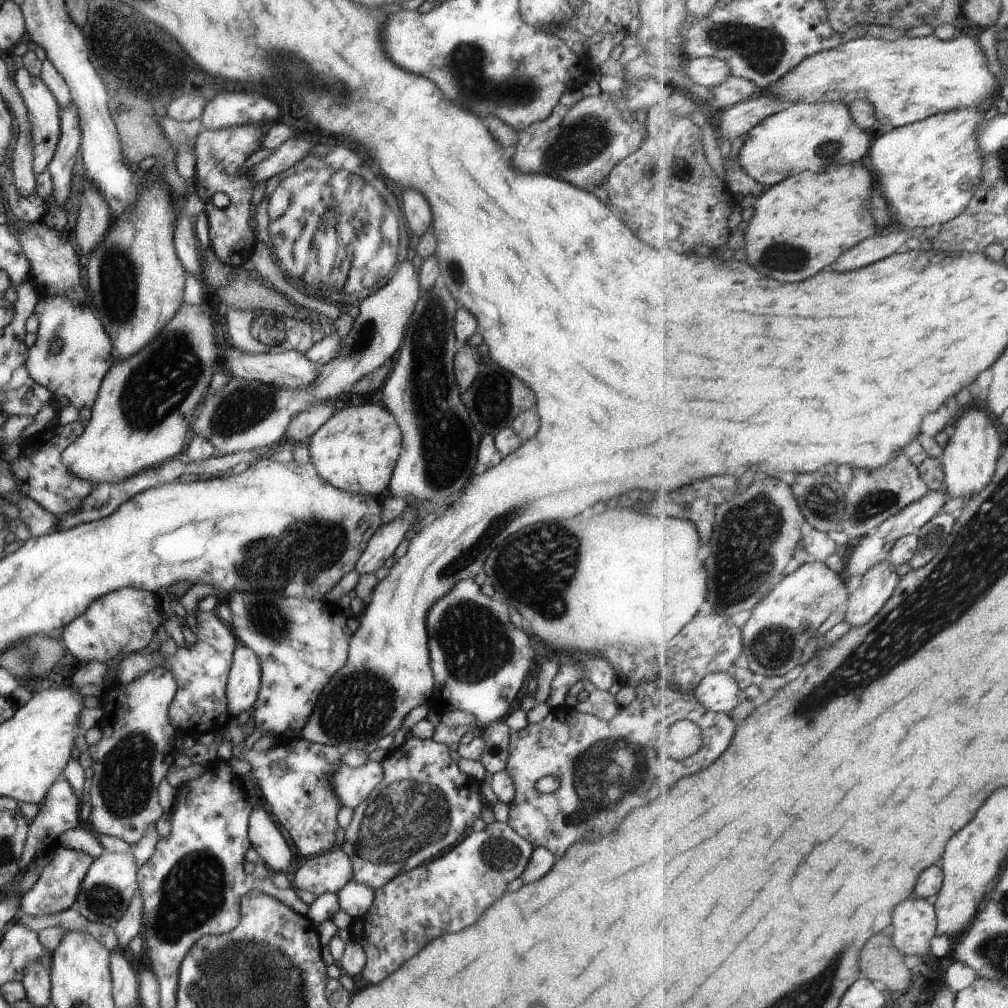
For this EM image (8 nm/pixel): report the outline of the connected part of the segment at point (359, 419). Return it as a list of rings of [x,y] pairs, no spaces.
[[[359,404],[337,410],[311,438],[308,452],[317,475],[333,488],[349,494],[381,498],[401,452],[401,432],[395,418],[377,404]]]

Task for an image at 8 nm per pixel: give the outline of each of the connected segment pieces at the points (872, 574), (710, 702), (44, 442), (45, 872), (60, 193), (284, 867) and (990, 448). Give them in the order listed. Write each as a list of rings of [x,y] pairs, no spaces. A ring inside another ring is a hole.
[[[885,559],[881,564],[873,566],[860,580],[859,587],[848,599],[848,608],[844,620],[853,628],[869,622],[873,616],[881,612],[899,584],[897,565]]]
[[[729,673],[708,674],[693,692],[709,710],[730,713],[744,699],[737,680]]]
[[[78,421],[69,422],[69,424],[57,424],[52,428],[43,429],[27,440],[23,440],[19,454],[14,460],[7,463],[11,474],[15,474],[15,470],[27,470],[27,478],[23,482],[17,482],[16,495],[27,496],[39,504],[45,512],[53,515],[65,514],[65,512],[79,508],[81,500],[97,485],[75,478],[61,464],[60,455],[69,446],[71,440],[81,435],[83,428]]]
[[[58,847],[50,856],[49,862],[42,868],[37,880],[33,882],[33,886],[20,898],[21,912],[40,917],[69,908],[80,892],[81,880],[83,880],[85,872],[89,870],[92,862],[93,858],[83,852]]]
[[[72,103],[61,110],[60,124],[61,134],[46,172],[50,175],[52,183],[50,196],[53,197],[57,207],[63,209],[67,194],[70,192],[71,173],[75,166],[77,150],[81,145],[78,116]]]
[[[259,804],[251,808],[248,817],[248,840],[259,859],[272,873],[286,873],[291,864],[291,852],[271,816]]]
[[[977,408],[962,409],[953,426],[954,433],[948,438],[941,459],[946,474],[946,490],[950,498],[967,498],[981,492],[993,480],[1000,459],[1001,440],[991,416]]]

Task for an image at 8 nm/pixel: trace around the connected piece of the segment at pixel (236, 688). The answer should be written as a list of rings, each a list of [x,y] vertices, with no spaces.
[[[237,642],[226,679],[225,698],[231,718],[253,707],[260,686],[259,658],[247,646]]]

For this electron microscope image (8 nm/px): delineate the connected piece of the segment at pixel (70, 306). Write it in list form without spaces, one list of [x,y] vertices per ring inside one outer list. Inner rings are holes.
[[[59,294],[39,296],[33,314],[39,326],[35,342],[26,353],[25,369],[29,377],[53,397],[65,396],[77,410],[91,409],[101,380],[114,362],[111,344],[103,332],[103,326],[87,305],[77,304]],[[51,342],[57,347],[55,352],[51,352]]]

